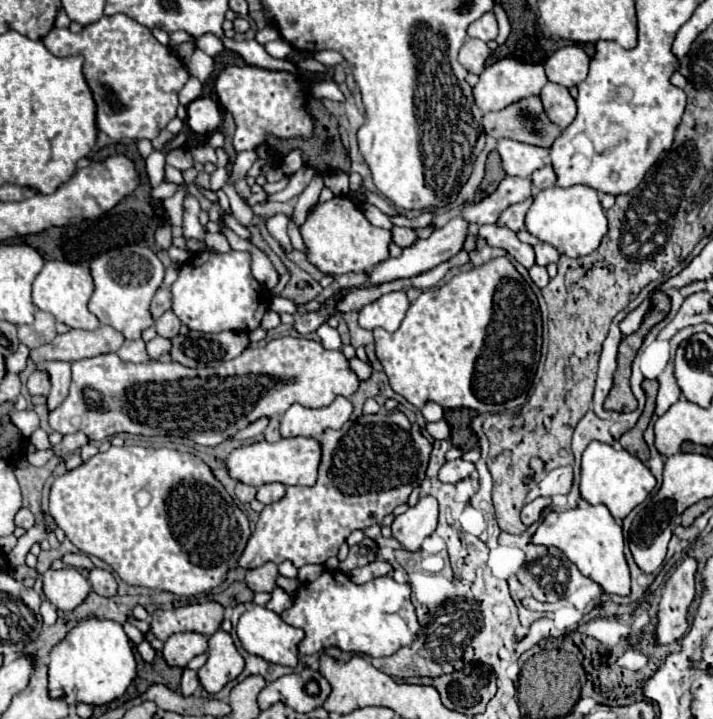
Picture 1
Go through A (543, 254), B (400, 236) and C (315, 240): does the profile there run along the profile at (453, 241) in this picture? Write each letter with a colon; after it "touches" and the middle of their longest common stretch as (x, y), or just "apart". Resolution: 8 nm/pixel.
A: apart
B: touches (411, 245)
C: touches (377, 264)

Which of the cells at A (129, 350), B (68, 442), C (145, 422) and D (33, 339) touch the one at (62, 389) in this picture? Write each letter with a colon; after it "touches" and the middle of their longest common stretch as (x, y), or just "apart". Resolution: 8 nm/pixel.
A: apart
B: apart
C: touches (68, 390)
D: apart

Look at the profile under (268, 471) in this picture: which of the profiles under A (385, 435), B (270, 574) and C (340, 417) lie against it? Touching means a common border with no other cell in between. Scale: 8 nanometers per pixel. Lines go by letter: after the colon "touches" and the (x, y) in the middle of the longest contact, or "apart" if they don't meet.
A: touches (317, 470)
B: apart
C: touches (302, 436)

